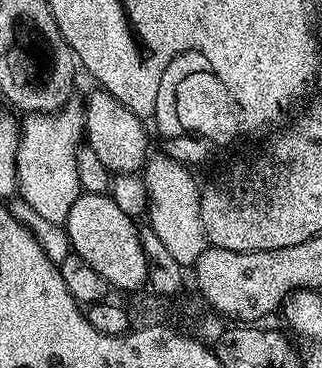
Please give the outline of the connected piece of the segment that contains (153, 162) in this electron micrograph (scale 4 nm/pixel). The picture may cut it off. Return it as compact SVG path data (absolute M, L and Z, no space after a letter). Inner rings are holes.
M164 152L154 153L143 167L143 177L149 188L149 208L147 226L162 240L164 247L171 252L184 268L192 267L207 243L201 219L201 191L193 179L194 171L184 162L169 157Z

